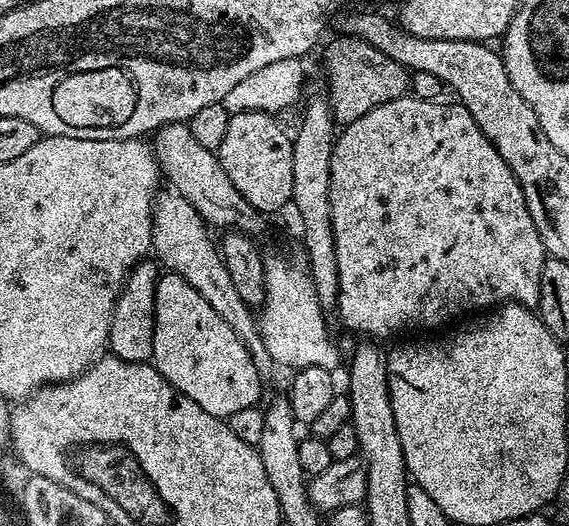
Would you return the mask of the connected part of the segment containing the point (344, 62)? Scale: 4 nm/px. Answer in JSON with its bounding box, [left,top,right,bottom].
[326,35,412,125]

